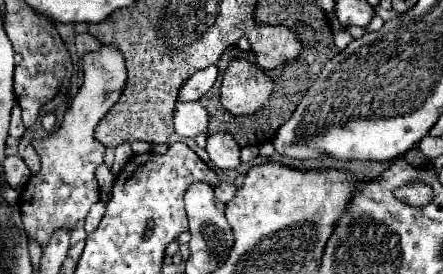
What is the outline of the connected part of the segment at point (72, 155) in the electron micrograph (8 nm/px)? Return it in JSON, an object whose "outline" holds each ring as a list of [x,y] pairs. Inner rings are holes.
{"outline":[[[103,45],[99,51],[91,51],[91,53],[85,53],[83,59],[83,85],[79,87],[77,95],[73,97],[65,117],[63,117],[63,123],[57,131],[49,133],[47,137],[43,139],[33,139],[31,145],[35,147],[35,151],[39,153],[41,157],[41,171],[39,175],[31,177],[29,183],[25,185],[25,189],[21,191],[21,197],[19,197],[19,203],[21,203],[21,215],[23,215],[23,227],[27,231],[27,235],[35,241],[43,245],[47,245],[51,233],[59,227],[67,227],[67,229],[73,229],[77,225],[77,221],[83,221],[91,209],[93,203],[99,201],[99,185],[97,185],[97,179],[95,179],[95,169],[103,163],[103,157],[105,157],[105,147],[95,141],[93,137],[93,129],[97,127],[97,123],[105,117],[105,113],[119,101],[121,97],[121,91],[127,83],[127,69],[125,69],[125,57],[121,55],[121,51],[115,47],[115,45]]]}

